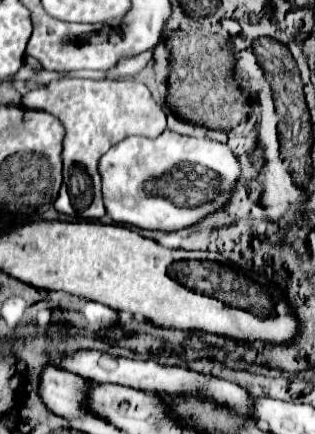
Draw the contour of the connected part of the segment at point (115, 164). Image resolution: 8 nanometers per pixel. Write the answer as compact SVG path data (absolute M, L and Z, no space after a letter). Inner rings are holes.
M164 131L154 139L128 137L98 163L104 207L112 221L164 233L192 227L188 223L200 223L208 213L226 209L232 197L230 183L238 179L238 169L242 165L228 145L172 131Z

